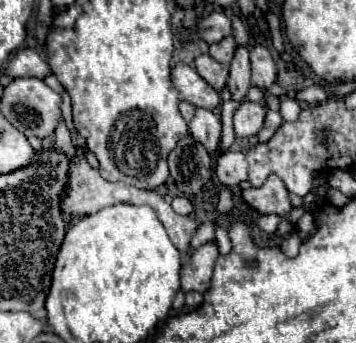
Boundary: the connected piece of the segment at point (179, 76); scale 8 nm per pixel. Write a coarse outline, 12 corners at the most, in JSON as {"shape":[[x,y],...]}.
{"shape":[[193,66],[171,70],[181,98],[197,108],[215,110],[221,104],[215,92]]}

